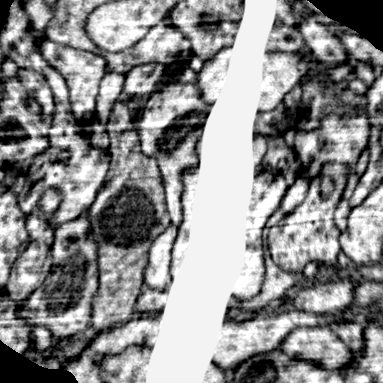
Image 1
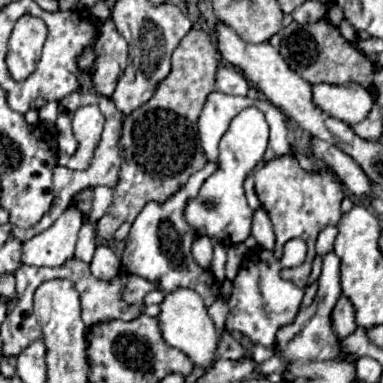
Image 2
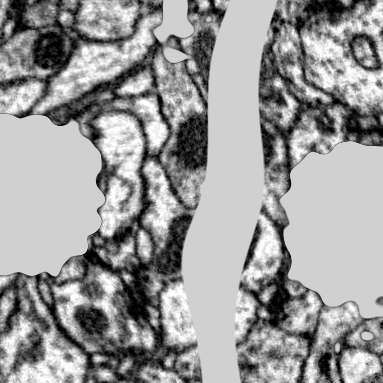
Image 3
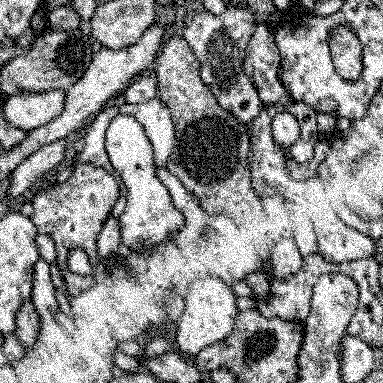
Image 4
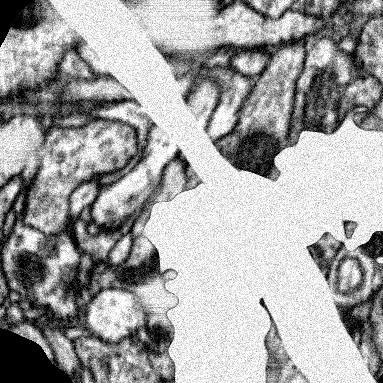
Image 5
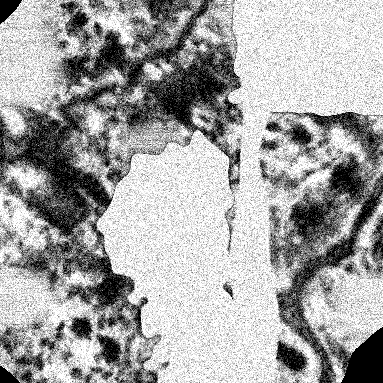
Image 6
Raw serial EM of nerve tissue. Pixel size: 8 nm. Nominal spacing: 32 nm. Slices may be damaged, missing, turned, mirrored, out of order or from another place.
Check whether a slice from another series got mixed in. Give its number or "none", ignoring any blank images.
6

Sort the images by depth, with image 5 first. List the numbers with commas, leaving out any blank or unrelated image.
5, 3, 1, 4, 2

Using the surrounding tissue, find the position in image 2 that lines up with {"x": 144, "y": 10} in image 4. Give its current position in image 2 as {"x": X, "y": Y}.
{"x": 228, "y": 4}

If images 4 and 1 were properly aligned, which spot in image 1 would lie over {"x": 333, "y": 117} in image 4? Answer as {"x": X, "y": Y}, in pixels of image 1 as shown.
{"x": 4, "y": 186}

